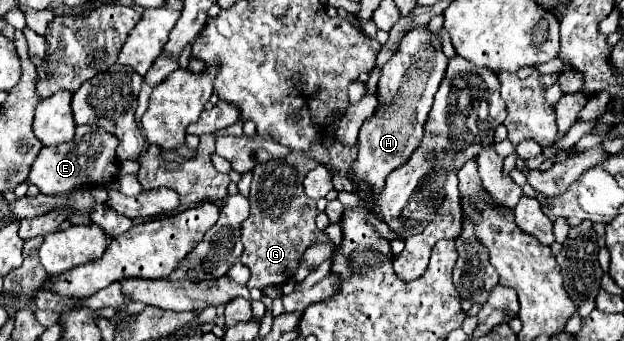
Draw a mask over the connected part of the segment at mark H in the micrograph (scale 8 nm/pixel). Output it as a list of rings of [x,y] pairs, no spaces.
[[[426,28],[410,30],[392,60],[384,64],[376,92],[380,106],[360,130],[356,144],[358,158],[356,166],[352,166],[356,178],[360,178],[360,182],[368,182],[368,190],[364,190],[362,194],[364,198],[376,198],[376,194],[384,190],[388,174],[406,164],[420,144],[422,128],[428,118],[428,110],[432,108],[432,98],[440,86],[440,80],[444,78],[446,64],[448,58],[442,52],[438,34],[432,34]]]

